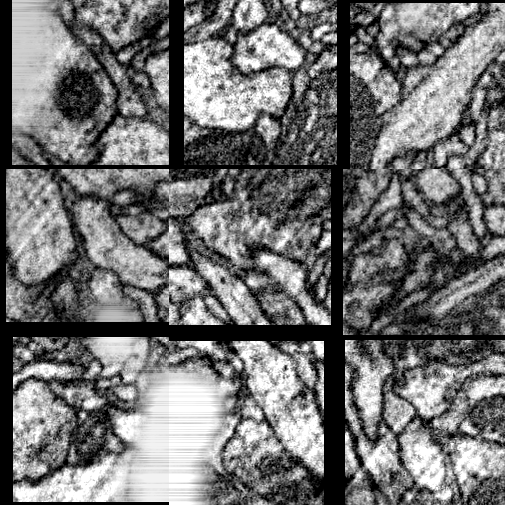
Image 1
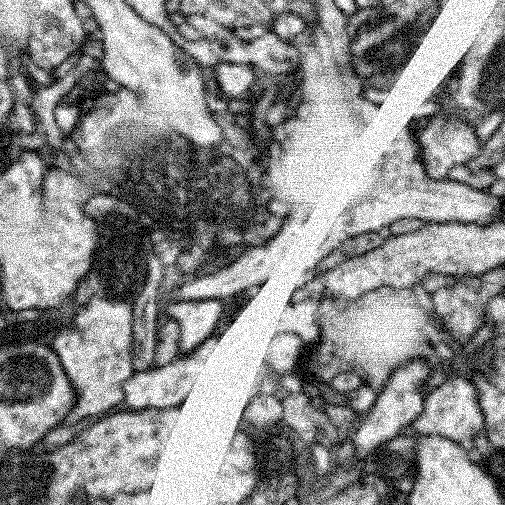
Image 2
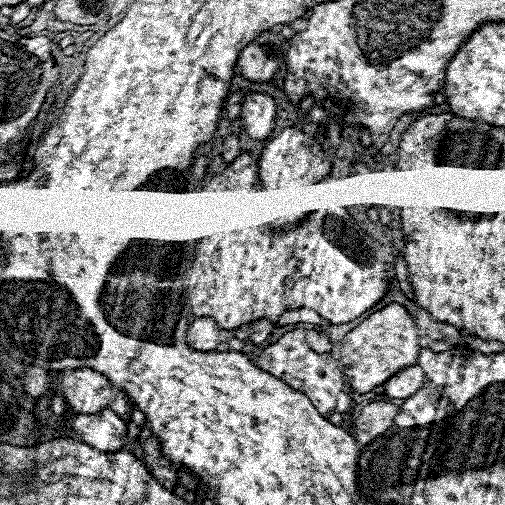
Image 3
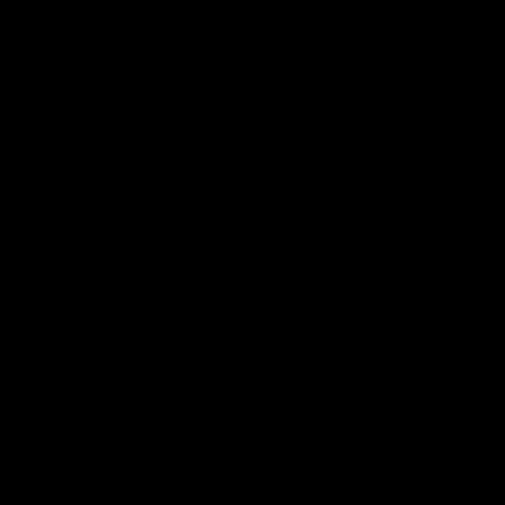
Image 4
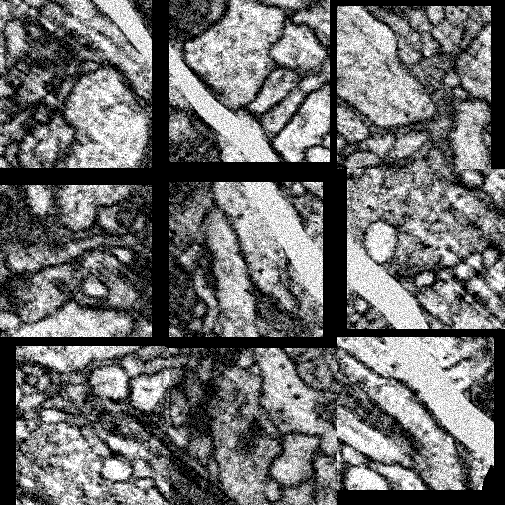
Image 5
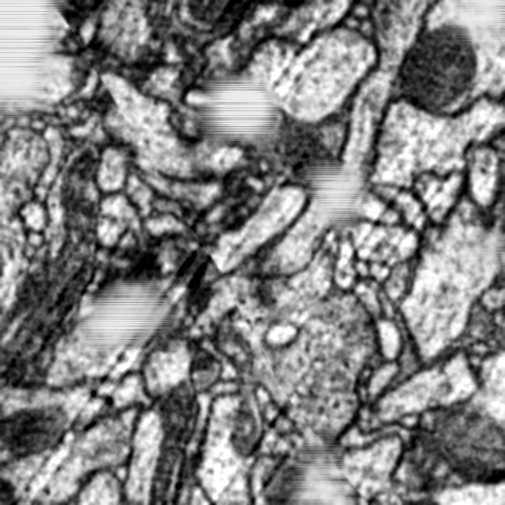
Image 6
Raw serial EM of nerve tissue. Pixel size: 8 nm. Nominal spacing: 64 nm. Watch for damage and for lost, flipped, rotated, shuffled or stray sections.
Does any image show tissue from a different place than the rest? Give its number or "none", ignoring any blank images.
3

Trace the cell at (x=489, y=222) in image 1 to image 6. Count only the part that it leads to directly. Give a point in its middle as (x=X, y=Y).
(x=34, y=214)

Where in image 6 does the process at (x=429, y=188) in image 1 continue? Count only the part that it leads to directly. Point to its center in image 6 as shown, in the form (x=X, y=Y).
(x=111, y=176)

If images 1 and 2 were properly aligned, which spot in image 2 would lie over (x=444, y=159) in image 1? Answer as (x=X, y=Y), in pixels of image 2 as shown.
(x=214, y=62)

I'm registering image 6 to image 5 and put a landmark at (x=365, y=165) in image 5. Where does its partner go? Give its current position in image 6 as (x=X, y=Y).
(x=365, y=310)

